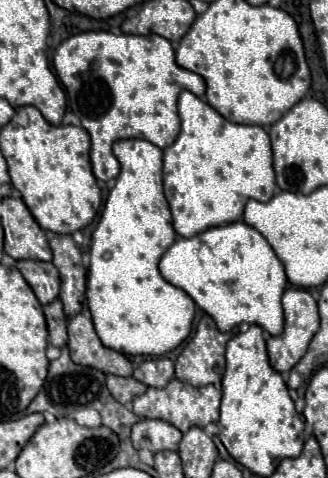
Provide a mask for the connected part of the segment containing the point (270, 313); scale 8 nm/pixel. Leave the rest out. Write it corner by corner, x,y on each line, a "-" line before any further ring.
242,220
208,228
192,238
178,238
162,256
160,274
208,312
220,332
228,332
242,322
256,324
272,336
284,328
280,304
288,284
284,264
266,238

